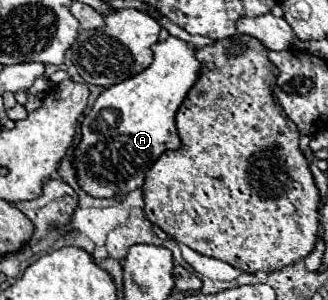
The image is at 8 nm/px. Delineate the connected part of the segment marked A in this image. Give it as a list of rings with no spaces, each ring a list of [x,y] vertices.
[[[168,37],[154,47],[154,61],[140,75],[108,87],[82,119],[82,141],[76,147],[78,183],[92,197],[114,197],[142,187],[152,163],[168,149],[180,147],[176,111],[200,77],[196,51],[182,39]]]

